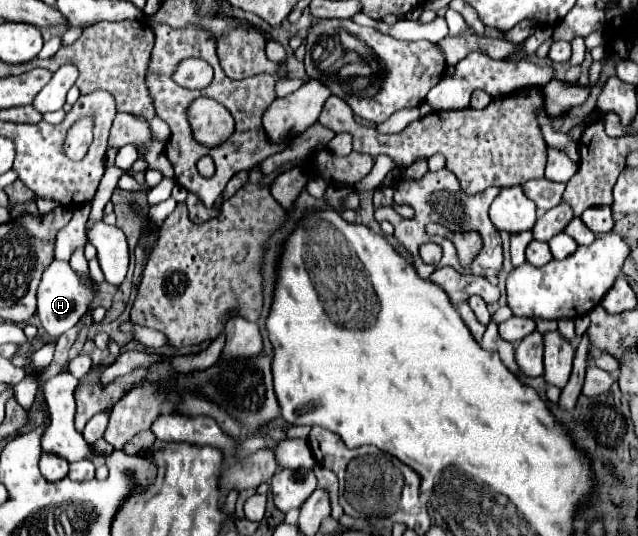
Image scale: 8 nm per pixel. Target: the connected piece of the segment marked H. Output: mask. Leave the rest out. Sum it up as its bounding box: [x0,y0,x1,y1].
[37,261,97,337]

